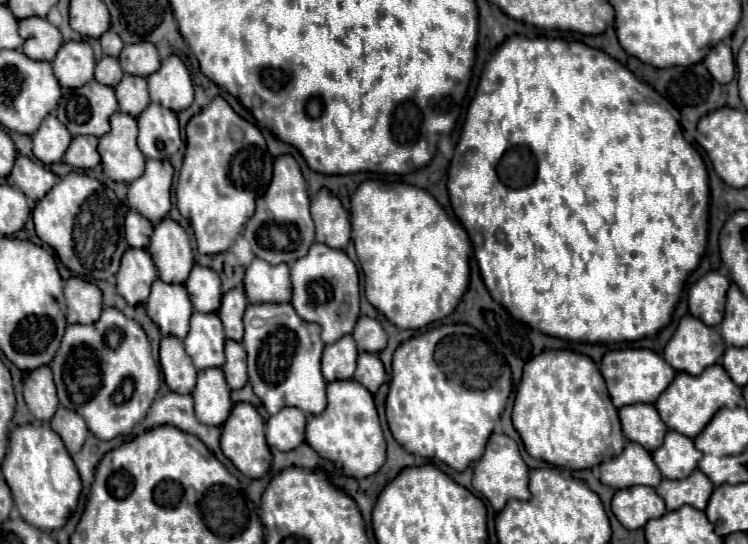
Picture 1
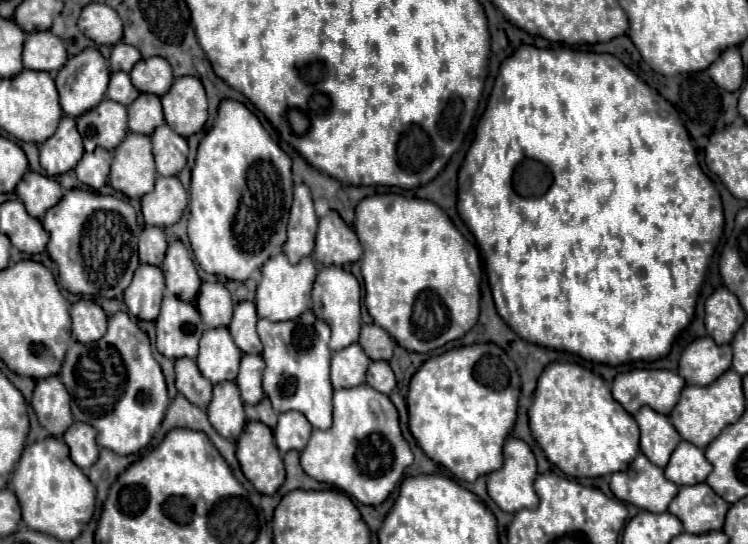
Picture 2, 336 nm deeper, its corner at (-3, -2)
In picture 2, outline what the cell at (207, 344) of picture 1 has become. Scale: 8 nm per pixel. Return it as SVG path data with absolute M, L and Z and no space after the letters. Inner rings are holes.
M228 328L206 330L200 338L200 354L196 358L200 372L212 384L236 380L242 352L234 344ZM238 358L238 360L236 360Z

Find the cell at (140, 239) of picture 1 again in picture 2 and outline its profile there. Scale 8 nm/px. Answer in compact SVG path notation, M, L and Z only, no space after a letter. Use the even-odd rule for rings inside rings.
M146 226L140 234L138 250L140 250L140 262L142 264L152 264L152 266L162 266L164 254L166 254L168 242L164 238L164 230L158 226Z

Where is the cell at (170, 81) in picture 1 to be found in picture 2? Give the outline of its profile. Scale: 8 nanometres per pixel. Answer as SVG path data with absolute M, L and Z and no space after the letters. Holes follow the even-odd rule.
M194 76L176 78L166 96L162 96L166 124L188 138L202 130L208 120L208 100L204 86Z

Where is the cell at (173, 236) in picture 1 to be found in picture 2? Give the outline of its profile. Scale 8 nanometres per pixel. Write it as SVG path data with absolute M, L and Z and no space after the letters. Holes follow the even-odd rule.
M180 240L170 242L168 254L162 264L162 272L166 276L168 294L172 294L184 302L192 302L196 298L202 282L198 278L196 266L194 266L186 246Z

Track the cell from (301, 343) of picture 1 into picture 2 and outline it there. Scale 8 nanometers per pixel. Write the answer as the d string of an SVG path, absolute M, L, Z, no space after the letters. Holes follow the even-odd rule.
M304 312L296 320L288 322L270 322L260 318L258 320L258 334L264 346L262 358L266 362L264 370L264 392L270 398L274 412L288 412L298 410L302 412L308 422L318 430L328 430L332 426L332 384L330 384L330 326L324 320L318 320L312 312Z

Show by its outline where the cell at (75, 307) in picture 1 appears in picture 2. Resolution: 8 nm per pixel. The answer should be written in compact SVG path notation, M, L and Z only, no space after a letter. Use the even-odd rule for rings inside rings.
M78 300L70 308L72 318L72 338L80 344L96 342L104 336L106 314L92 300Z

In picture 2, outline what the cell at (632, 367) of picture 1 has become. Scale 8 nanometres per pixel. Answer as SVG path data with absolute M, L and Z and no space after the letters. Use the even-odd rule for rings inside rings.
M632 370L614 378L612 396L630 414L636 414L642 406L670 414L684 386L684 378L670 370Z

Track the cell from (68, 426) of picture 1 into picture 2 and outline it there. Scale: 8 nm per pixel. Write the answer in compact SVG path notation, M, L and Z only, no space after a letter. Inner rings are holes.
M74 422L62 438L70 446L70 456L80 468L90 468L98 460L100 446L96 442L96 430L92 426Z

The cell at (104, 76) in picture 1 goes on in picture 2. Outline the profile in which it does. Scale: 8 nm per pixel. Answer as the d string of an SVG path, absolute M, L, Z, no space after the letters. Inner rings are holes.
M114 72L112 78L110 78L110 86L108 86L108 94L106 96L110 100L114 100L114 102L130 106L140 96L140 92L134 88L134 84L130 80L130 74Z

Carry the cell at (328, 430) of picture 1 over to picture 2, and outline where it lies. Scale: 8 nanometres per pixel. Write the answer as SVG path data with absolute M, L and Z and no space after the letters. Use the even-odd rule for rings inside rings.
M368 384L336 390L332 428L314 430L306 448L300 452L300 466L308 476L348 492L366 506L382 504L412 462L414 456L402 436L396 406L386 394L372 390Z

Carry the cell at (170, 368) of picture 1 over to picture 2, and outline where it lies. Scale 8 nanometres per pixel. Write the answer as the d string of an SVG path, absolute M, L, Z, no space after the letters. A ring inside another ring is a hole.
M190 358L176 360L176 388L202 410L206 410L212 400L212 382L200 374L196 362Z

